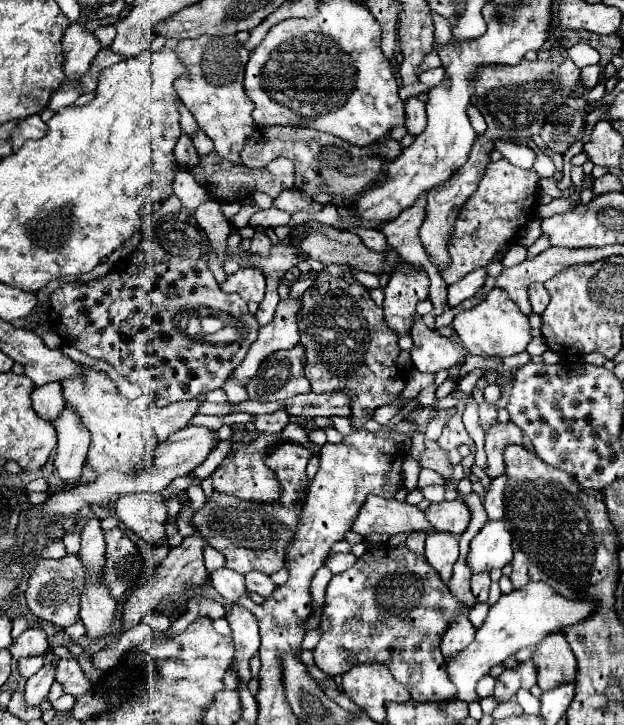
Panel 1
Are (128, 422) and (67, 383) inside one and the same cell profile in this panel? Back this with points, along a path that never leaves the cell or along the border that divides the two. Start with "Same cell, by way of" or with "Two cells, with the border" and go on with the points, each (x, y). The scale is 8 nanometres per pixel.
Same cell, by way of (118, 422)

